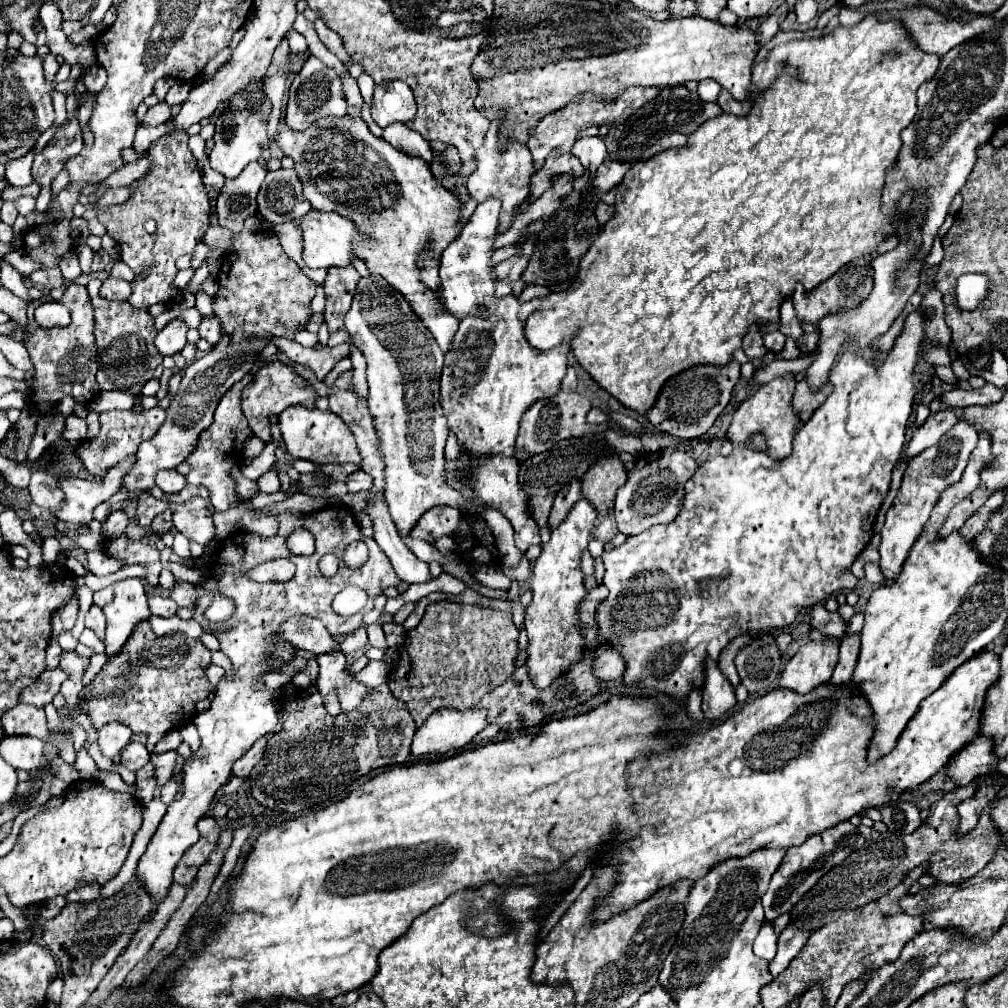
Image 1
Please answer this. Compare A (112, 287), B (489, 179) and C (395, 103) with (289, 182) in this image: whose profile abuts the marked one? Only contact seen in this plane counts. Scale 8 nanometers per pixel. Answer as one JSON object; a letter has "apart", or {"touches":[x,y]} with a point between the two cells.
{"A":"apart","B":"apart","C":"apart"}

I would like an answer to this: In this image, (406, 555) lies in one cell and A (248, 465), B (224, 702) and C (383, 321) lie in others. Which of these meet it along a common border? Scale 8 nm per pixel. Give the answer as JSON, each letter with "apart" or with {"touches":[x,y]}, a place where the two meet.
{"A":"apart","B":{"touches":[388,559]},"C":{"touches":[391,519]}}

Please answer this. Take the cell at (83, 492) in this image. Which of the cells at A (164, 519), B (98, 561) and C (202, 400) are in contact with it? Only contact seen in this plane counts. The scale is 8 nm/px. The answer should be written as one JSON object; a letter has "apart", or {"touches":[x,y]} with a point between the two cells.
{"A":"apart","B":"apart","C":{"touches":[126,470]}}

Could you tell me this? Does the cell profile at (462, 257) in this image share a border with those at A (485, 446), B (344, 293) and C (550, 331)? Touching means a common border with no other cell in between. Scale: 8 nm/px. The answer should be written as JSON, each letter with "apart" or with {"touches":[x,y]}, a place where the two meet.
{"A":{"touches":[483,300]},"B":"apart","C":"apart"}

